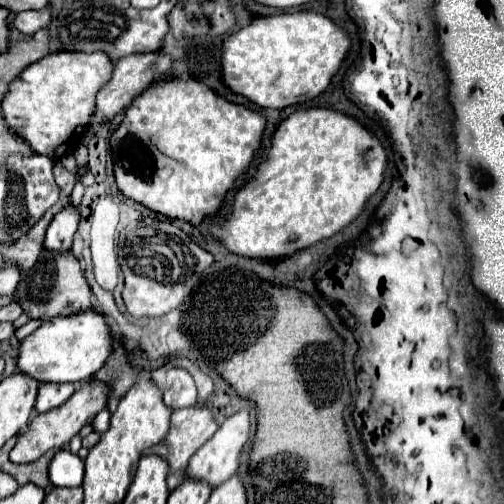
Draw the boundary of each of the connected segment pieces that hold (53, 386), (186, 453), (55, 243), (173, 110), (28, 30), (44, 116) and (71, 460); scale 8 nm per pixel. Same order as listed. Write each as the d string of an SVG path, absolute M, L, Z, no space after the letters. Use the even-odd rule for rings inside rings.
M41 383L39 385L39 395L37 395L37 411L49 411L59 407L61 403L65 403L75 391L73 383Z
M183 407L183 409L175 409L173 415L171 415L171 429L167 433L167 437L163 441L159 441L157 445L149 447L145 451L145 455L161 455L169 461L169 477L167 477L167 485L169 485L169 491L173 491L185 477L187 477L187 463L191 459L191 455L207 441L213 437L213 433L217 431L217 423L215 423L215 417L211 413L209 407Z
M73 203L63 207L47 227L45 247L51 251L69 251L73 243L73 235L79 227L79 221L81 221L79 207L75 207Z
M159 81L131 103L127 109L127 119L123 119L111 135L117 185L125 197L149 207L155 213L169 219L181 219L191 225L201 225L205 217L221 211L223 201L235 187L237 177L247 173L251 167L253 155L261 149L265 123L265 117L259 113L243 105L229 103L201 81Z
M49 9L23 11L23 13L17 13L15 21L13 21L13 27L27 37L35 35L39 29L49 27L49 25L51 25L51 11Z
M55 51L49 57L43 57L29 65L29 69L9 85L9 93L3 99L7 125L39 155L57 161L63 155L73 153L79 145L79 135L95 115L95 97L99 89L109 83L113 67L115 63L103 51Z
M59 451L49 465L49 479L55 487L81 487L83 461L69 451Z

